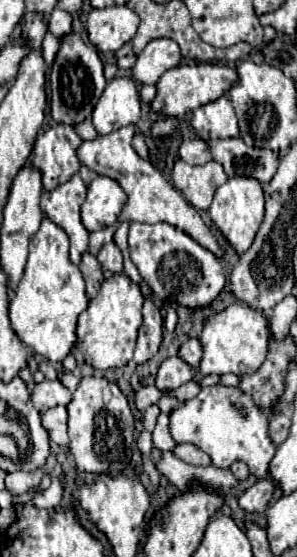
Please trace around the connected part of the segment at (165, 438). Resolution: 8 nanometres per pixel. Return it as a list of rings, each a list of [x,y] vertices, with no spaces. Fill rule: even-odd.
[[[160,414],[152,433],[153,445],[162,451],[172,451],[176,445],[169,431],[169,414]]]

